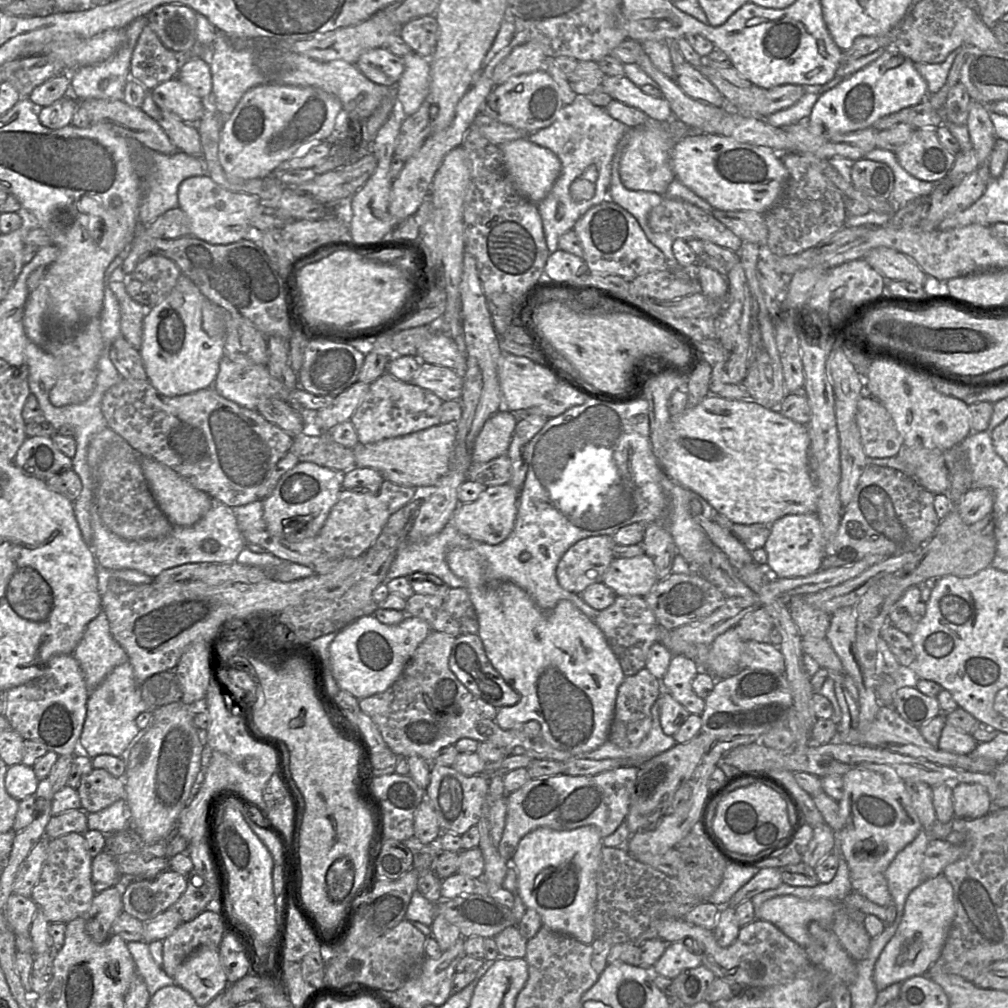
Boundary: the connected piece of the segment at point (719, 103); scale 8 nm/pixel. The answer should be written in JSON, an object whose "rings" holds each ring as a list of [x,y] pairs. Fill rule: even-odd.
{"rings":[[[686,61],[673,67],[675,81],[686,95],[715,107],[723,107],[725,105],[726,101],[723,95],[696,67]]]}

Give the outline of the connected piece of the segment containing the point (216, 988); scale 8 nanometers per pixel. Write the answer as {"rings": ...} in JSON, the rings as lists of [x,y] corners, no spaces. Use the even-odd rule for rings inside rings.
{"rings":[[[201,946],[178,966],[172,978],[201,1006],[206,1006],[229,983],[219,959],[219,949]]]}

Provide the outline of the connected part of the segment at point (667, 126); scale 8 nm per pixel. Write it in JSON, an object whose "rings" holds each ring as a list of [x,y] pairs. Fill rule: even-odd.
{"rings":[[[649,118],[643,125],[634,128],[620,160],[619,173],[622,184],[629,190],[654,192],[663,196],[675,180],[671,166],[672,148],[676,142],[693,133],[696,132],[676,118],[667,122]]]}

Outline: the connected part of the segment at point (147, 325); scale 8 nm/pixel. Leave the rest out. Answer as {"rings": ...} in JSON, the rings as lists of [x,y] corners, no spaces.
{"rings":[[[181,274],[175,286],[158,305],[146,310],[140,355],[149,382],[162,395],[174,397],[213,386],[219,363],[225,355],[225,309],[207,299],[187,276]]]}

